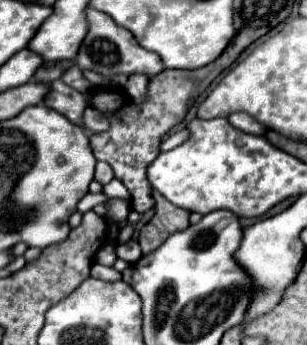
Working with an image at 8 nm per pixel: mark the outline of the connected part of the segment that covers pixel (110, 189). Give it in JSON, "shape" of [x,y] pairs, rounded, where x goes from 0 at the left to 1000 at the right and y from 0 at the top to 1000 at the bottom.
{"shape":[[[362,519],[349,536],[336,536],[336,559],[349,571],[388,571],[388,577],[420,577],[414,542],[388,519]]]}

